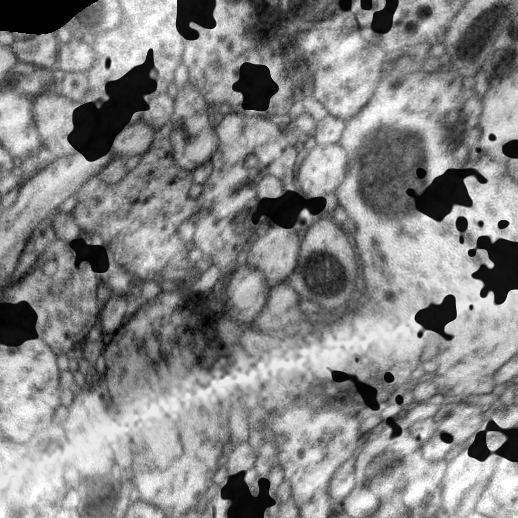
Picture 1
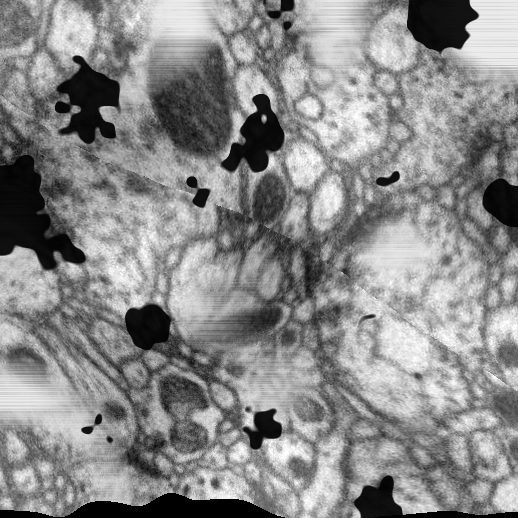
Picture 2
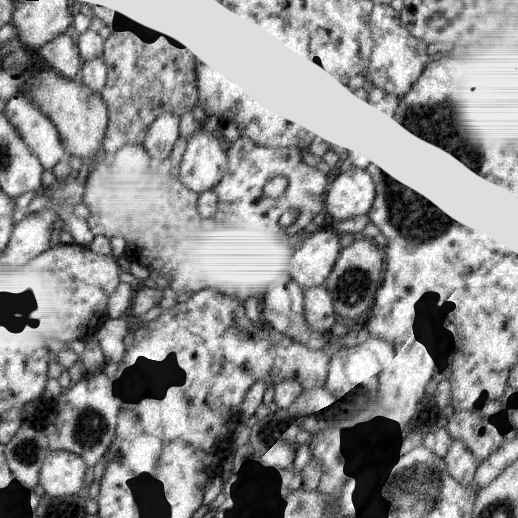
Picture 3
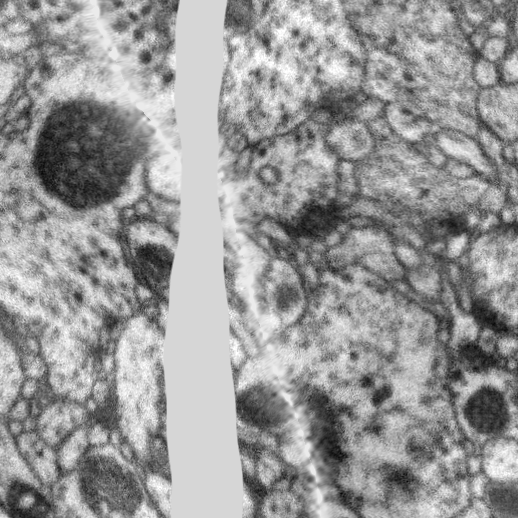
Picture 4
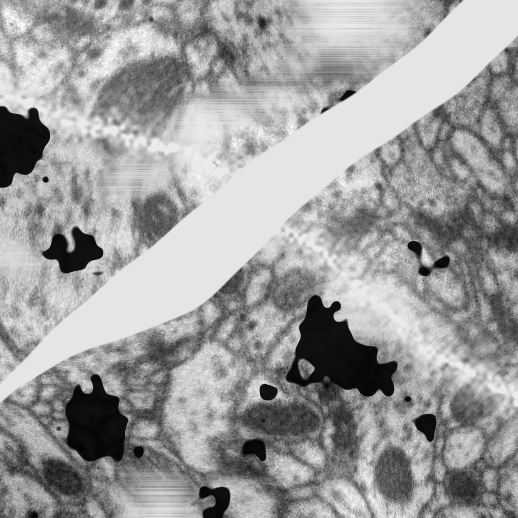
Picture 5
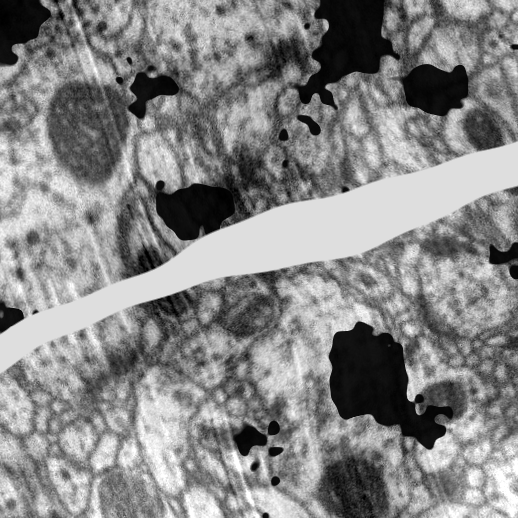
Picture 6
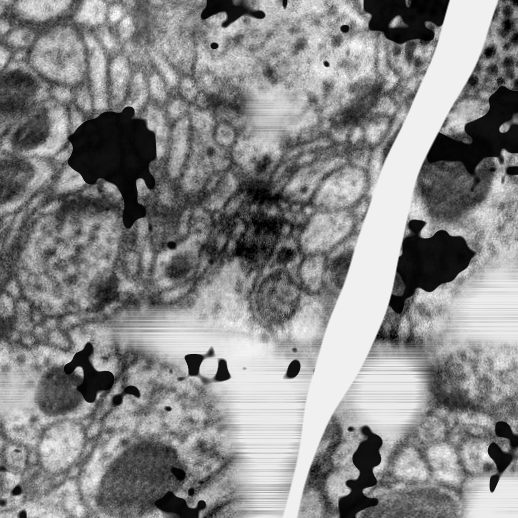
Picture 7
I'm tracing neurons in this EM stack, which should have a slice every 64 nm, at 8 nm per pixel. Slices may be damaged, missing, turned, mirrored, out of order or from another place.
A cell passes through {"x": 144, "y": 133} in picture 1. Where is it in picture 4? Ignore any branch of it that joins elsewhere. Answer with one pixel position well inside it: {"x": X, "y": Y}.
{"x": 460, "y": 147}

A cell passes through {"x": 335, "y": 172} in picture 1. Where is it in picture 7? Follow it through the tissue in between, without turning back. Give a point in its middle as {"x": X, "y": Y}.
{"x": 340, "y": 189}

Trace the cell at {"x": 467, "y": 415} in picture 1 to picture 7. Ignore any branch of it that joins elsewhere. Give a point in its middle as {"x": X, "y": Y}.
{"x": 479, "y": 456}

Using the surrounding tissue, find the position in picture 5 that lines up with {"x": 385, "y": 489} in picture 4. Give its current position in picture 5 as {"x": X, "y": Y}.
{"x": 384, "y": 477}

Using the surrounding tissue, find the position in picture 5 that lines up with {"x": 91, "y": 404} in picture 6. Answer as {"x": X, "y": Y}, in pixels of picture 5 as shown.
{"x": 114, "y": 386}

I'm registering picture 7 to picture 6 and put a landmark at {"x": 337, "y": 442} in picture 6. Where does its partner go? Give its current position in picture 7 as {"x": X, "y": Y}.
{"x": 167, "y": 429}

